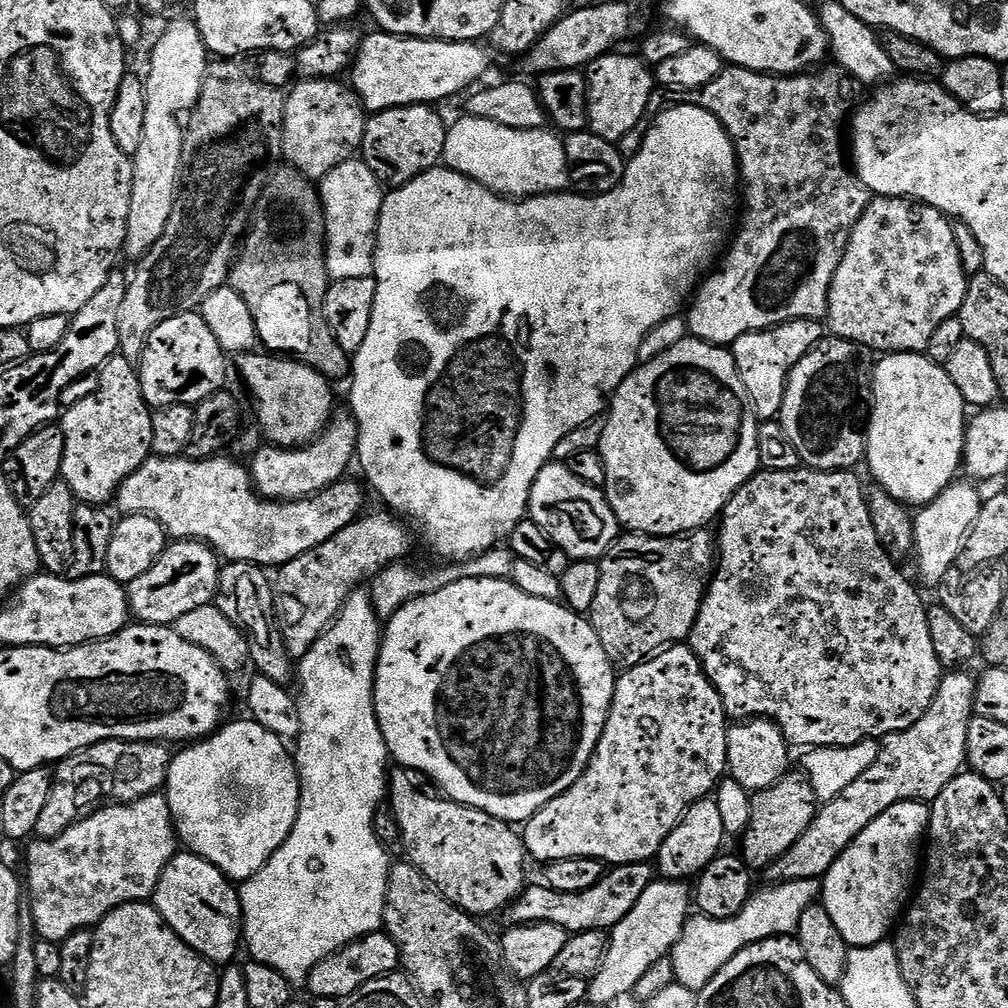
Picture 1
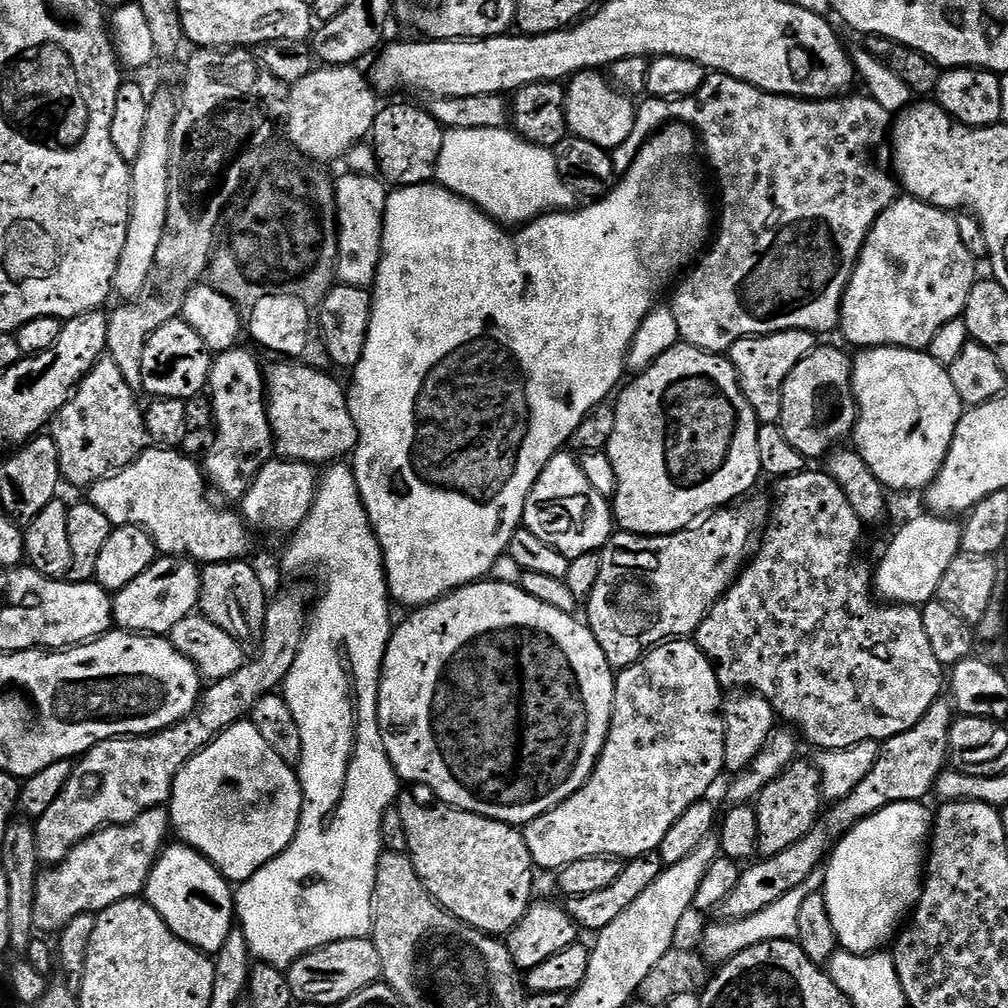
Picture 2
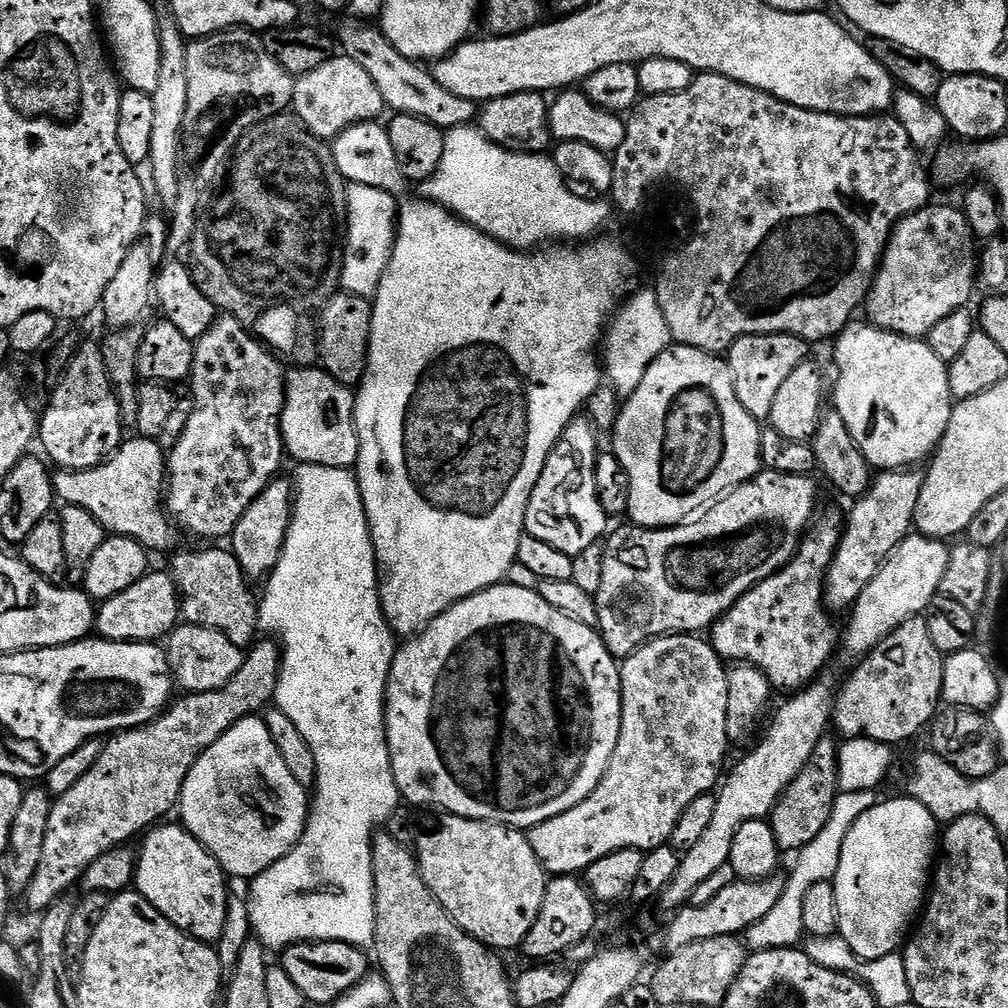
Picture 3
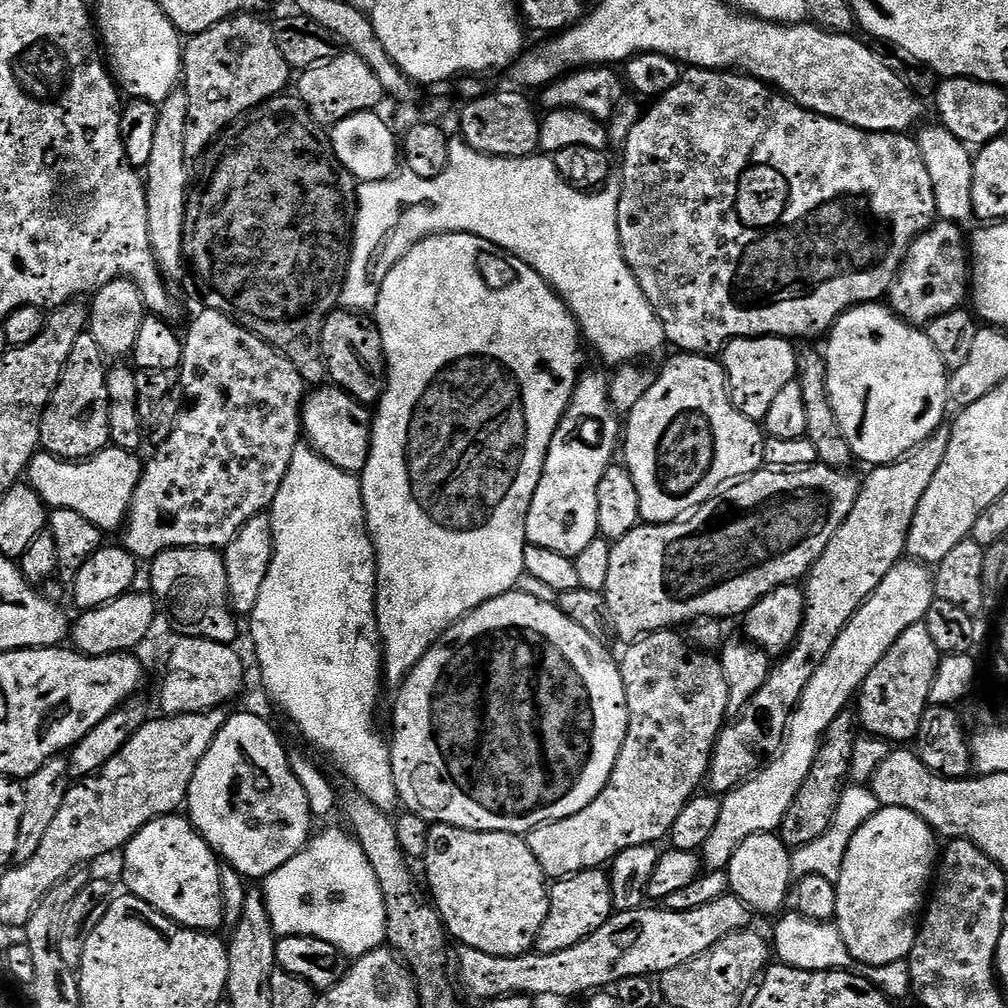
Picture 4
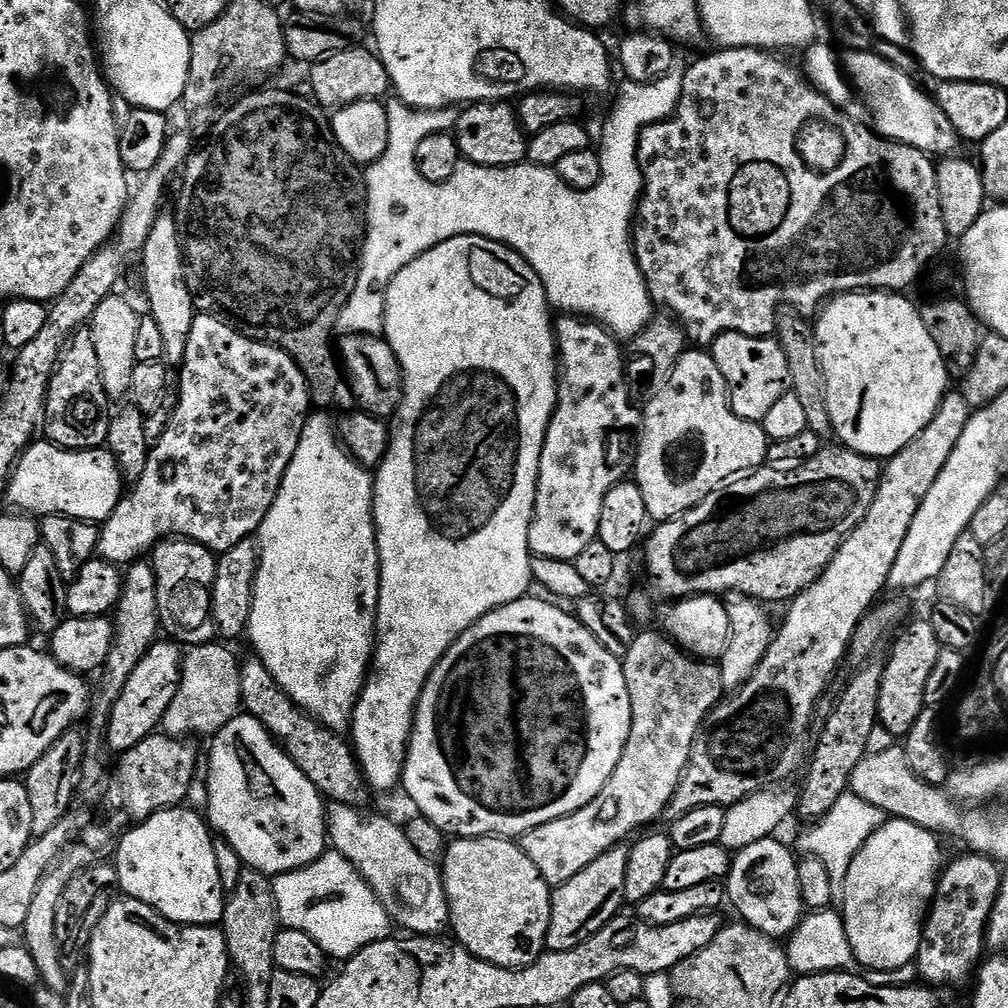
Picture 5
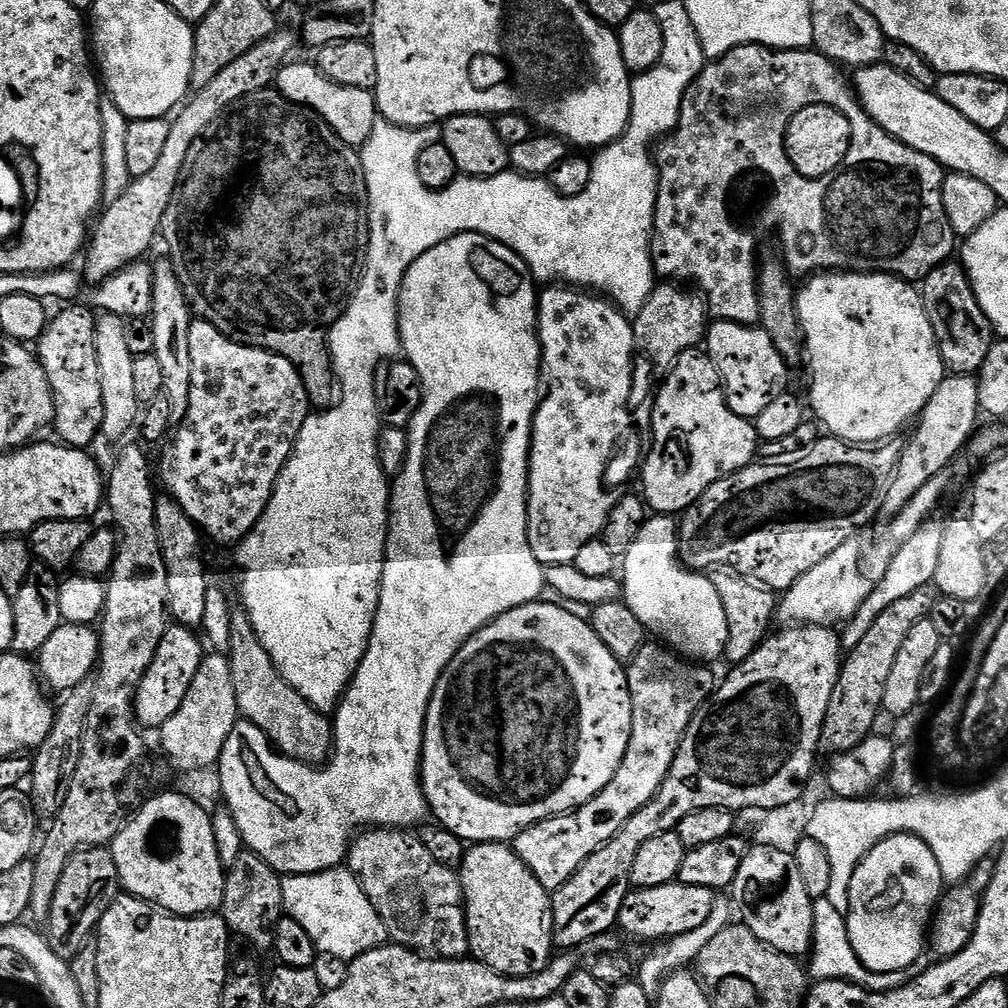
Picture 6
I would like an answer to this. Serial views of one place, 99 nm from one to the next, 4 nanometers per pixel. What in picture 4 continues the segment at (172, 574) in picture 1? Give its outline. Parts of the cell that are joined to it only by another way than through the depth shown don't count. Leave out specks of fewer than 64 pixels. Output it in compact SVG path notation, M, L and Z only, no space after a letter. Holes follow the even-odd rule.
M133 590L128 593L126 596L120 596L114 602L110 602L109 604L103 604L101 608L90 608L79 613L80 617L77 620L74 620L74 623L71 625L70 628L70 640L71 643L74 645L75 651L83 652L86 656L115 656L117 654L128 654L131 653L133 650L132 648L136 648L139 646L140 643L143 642L144 639L148 636L148 631L152 628L152 623L156 620L156 608L158 612L158 604L155 599L147 591L139 592L139 590Z

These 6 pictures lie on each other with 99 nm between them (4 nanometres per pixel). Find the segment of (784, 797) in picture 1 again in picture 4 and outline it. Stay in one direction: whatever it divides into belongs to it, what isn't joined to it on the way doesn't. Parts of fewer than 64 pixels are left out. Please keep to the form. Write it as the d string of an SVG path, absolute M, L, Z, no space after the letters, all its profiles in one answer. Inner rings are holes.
M846 710L830 722L824 737L820 739L818 754L814 758L814 766L810 766L810 774L806 774L806 782L802 782L802 790L794 794L794 802L790 802L790 810L782 818L778 835L790 850L810 846L826 834L834 814L838 810L838 802L849 783L850 758L854 754L854 746L858 739L858 720L851 711Z

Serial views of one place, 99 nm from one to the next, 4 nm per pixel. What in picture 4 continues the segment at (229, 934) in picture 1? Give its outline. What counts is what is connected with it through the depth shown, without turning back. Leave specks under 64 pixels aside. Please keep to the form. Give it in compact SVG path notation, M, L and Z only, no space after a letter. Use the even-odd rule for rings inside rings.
M180 814L160 816L150 821L129 840L123 849L124 884L137 896L166 918L184 928L209 934L224 922L224 903L220 885L221 861L212 847L202 839L191 820Z

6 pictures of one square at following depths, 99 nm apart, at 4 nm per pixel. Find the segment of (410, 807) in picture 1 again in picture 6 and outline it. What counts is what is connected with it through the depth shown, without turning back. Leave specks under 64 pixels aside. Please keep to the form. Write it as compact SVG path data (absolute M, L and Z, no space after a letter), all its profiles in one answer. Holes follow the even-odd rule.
M504 842L472 844L465 851L458 869L464 895L464 921L468 931L468 950L471 959L481 960L503 976L538 974L554 955L552 943L552 898L549 892L530 874L530 866L516 856L515 847Z

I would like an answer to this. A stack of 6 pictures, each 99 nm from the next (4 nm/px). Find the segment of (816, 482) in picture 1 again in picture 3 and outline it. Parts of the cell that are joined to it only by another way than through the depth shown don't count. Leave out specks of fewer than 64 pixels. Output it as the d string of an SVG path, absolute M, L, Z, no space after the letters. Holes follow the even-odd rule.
M822 516L800 541L796 557L738 598L734 607L710 629L712 649L721 660L751 664L764 673L773 689L785 688L788 694L813 683L827 666L832 651L838 648L838 628L836 632L836 624L824 603L824 577L840 545L842 520ZM916 616L913 620L908 620L902 626L898 626L891 632L888 637L883 640L873 652L869 652L867 656L859 661L860 664L852 672L852 677L844 684L844 689L839 689L838 695L834 700L834 728L841 732L841 737L856 740L861 736L867 740L874 742L882 742L883 744L891 744L899 746L903 740L912 740L920 731L927 729L932 723L932 717L936 715L942 704L942 670L944 669L944 656L938 650L938 646L934 646L934 641L930 638L930 630L926 630L926 622L924 616Z

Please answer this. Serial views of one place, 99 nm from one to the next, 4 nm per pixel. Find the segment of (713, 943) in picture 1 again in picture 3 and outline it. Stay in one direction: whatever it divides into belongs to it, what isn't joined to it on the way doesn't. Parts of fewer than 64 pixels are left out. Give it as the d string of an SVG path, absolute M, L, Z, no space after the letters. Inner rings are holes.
M866 790L841 792L836 797L830 822L826 822L818 838L814 838L810 846L801 848L795 857L796 869L790 874L787 873L784 893L782 898L778 898L774 910L770 910L766 918L762 918L748 928L746 944L752 952L765 952L771 948L790 948L799 945L800 939L801 941L805 939L806 933L802 926L802 902L806 899L807 892L814 886L818 886L818 882L835 881L838 862L842 858L842 842L846 842L846 834L850 834L850 826L854 826L854 822L858 822L858 818L862 818L862 814L866 814L866 810L873 808L876 803L878 803L877 793Z

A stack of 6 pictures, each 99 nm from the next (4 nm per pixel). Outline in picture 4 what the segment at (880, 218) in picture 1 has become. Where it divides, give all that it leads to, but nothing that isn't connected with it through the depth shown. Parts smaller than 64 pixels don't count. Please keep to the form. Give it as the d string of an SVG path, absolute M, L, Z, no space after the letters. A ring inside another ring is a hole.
M937 219L916 237L904 255L900 273L892 283L890 307L906 323L926 326L934 318L950 314L969 299L970 248L964 230L961 225Z

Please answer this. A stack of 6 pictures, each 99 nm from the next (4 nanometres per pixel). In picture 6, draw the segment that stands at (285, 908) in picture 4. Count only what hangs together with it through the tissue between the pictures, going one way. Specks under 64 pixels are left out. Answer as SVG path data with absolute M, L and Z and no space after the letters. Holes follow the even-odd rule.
M347 867L331 868L309 876L284 876L282 879L284 911L314 942L317 953L351 962L363 952L389 943L388 931L378 918L378 910L370 906L370 898L362 890L358 878Z

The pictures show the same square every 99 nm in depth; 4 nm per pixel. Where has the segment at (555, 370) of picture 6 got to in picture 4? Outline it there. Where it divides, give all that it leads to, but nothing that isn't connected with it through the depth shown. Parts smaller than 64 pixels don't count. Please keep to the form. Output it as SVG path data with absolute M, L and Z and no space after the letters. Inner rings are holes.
M585 371L581 375L580 379L576 382L576 389L572 395L572 400L568 404L568 408L564 411L564 416L560 420L560 425L558 430L554 430L554 438L550 438L550 446L548 447L548 453L544 459L544 473L538 484L538 490L534 490L534 498L530 502L530 510L528 511L528 517L526 518L526 534L528 535L529 544L537 544L538 546L546 546L546 550L558 550L558 554L566 554L570 557L576 557L579 552L586 550L586 546L590 546L590 542L594 542L598 539L598 482L602 482L602 474L606 474L608 465L613 463L614 456L612 456L612 448L608 444L612 444L616 440L616 435L621 435L622 424L620 424L616 419L618 419L617 413L612 407L612 399L609 396L609 377L603 376L600 372L588 372ZM584 424L596 424L596 428L600 431L600 440L604 444L587 444L580 435L584 432Z

